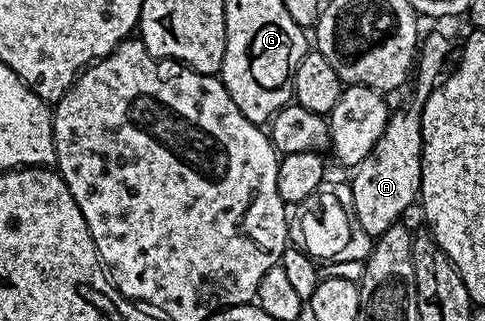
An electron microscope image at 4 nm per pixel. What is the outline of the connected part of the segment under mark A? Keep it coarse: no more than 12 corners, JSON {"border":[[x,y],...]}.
{"border":[[423,36],[417,103],[395,108],[350,179],[356,220],[373,237],[420,193],[420,108],[454,55]]}

